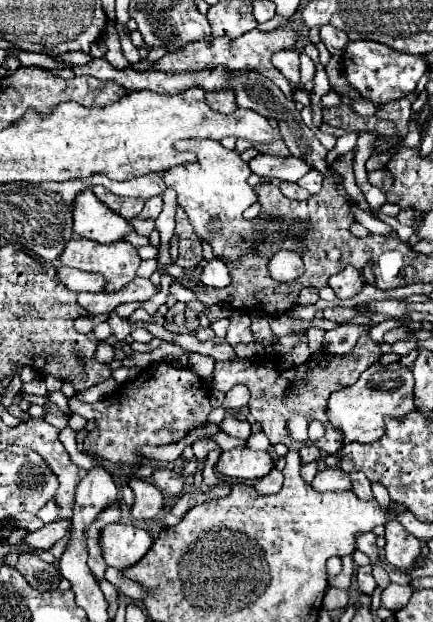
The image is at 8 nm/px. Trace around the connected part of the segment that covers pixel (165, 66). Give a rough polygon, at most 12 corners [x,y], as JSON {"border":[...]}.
{"border":[[290,28],[204,38],[154,62],[156,72],[256,70],[292,100],[294,86],[272,66],[290,48]]}

